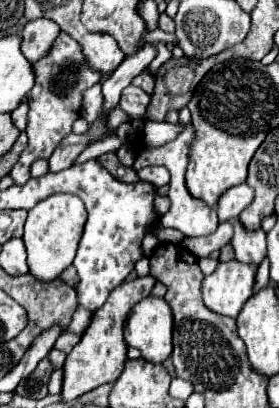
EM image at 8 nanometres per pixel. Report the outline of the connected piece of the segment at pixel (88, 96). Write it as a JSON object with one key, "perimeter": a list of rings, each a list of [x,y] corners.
{"perimeter":[[[95,84],[83,92],[81,116],[87,122],[93,122],[93,120],[97,120],[99,114],[101,114],[101,84]]]}

